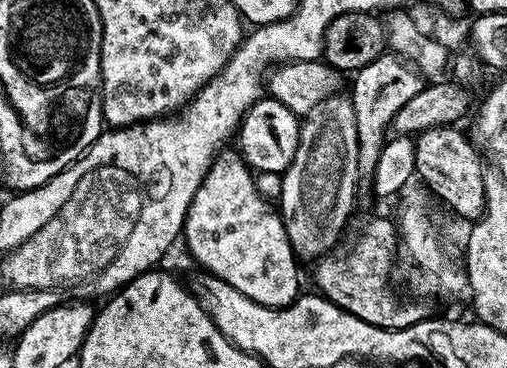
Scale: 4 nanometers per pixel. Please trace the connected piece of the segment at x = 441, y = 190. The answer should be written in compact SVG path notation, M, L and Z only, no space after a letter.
M432 126L414 138L414 173L451 210L462 218L476 220L484 200L483 161L469 137L454 126Z

